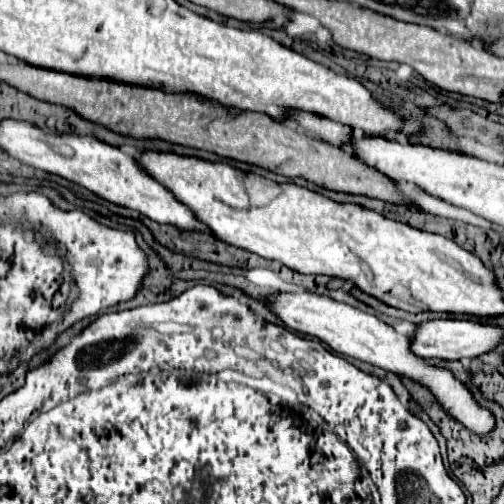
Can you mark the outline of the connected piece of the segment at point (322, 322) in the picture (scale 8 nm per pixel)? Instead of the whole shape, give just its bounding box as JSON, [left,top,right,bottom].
[268,292,496,436]

